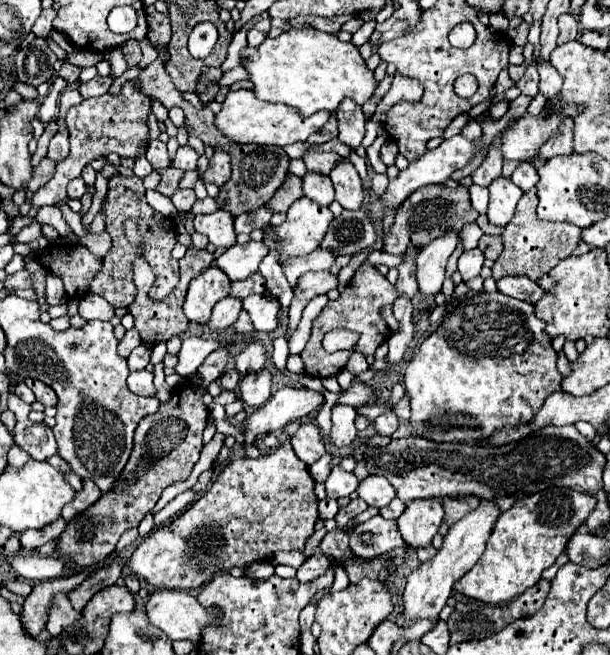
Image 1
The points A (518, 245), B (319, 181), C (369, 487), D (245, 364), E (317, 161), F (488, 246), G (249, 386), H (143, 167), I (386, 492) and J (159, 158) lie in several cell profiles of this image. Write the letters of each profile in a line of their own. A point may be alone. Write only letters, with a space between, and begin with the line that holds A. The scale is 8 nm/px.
A
B
C I
D
E
F
G
H
J

